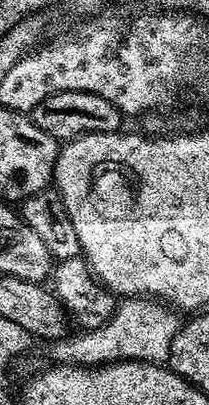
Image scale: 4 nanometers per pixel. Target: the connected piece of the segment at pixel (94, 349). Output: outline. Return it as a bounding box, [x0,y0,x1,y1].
[52,296,183,366]

